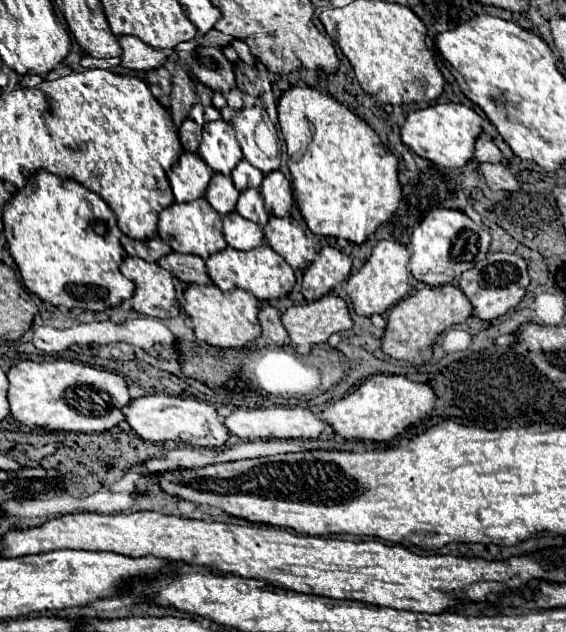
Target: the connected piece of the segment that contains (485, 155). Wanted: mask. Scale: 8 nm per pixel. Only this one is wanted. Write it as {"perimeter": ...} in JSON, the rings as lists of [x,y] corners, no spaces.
{"perimeter":[[[477,139],[477,145],[475,145],[475,159],[477,159],[477,161],[489,161],[489,163],[501,163],[503,155],[501,155],[501,151],[497,149],[497,145],[495,145],[493,141]]]}

